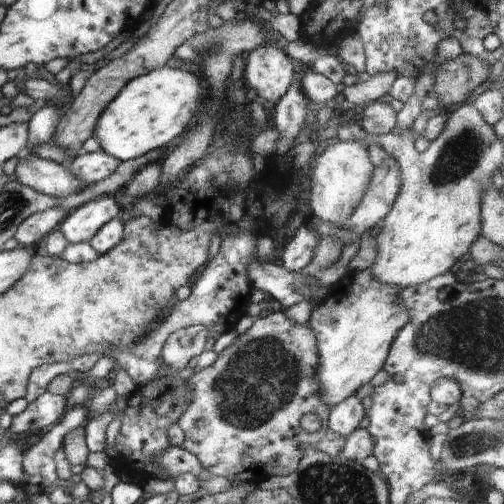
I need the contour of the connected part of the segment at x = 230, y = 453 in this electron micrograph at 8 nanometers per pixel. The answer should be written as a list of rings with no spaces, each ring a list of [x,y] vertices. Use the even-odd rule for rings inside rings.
[[[282,311],[259,317],[252,328],[236,336],[232,344],[222,350],[212,366],[203,368],[187,380],[192,400],[177,422],[186,434],[181,448],[194,454],[211,474],[224,476],[231,483],[248,482],[256,486],[272,477],[292,474],[308,450],[318,450],[332,457],[341,455],[345,437],[329,428],[331,408],[324,402],[318,368],[320,354],[316,332],[307,323],[298,324]],[[308,412],[316,413],[322,421],[322,428],[314,434],[308,434],[300,426],[302,416]],[[198,420],[202,420],[202,426],[196,426]]]

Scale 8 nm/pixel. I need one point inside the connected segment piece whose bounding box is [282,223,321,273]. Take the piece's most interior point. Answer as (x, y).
(299, 252)

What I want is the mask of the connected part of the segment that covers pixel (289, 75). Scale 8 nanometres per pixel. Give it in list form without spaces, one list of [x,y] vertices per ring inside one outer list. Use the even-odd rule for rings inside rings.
[[[261,45],[250,52],[239,72],[249,86],[266,102],[277,103],[294,80],[291,58],[276,46]]]

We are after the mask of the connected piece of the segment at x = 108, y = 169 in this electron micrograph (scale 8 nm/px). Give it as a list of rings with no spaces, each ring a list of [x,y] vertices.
[[[100,149],[90,154],[82,152],[67,165],[74,176],[78,176],[84,184],[90,185],[109,178],[119,164],[120,161]]]

